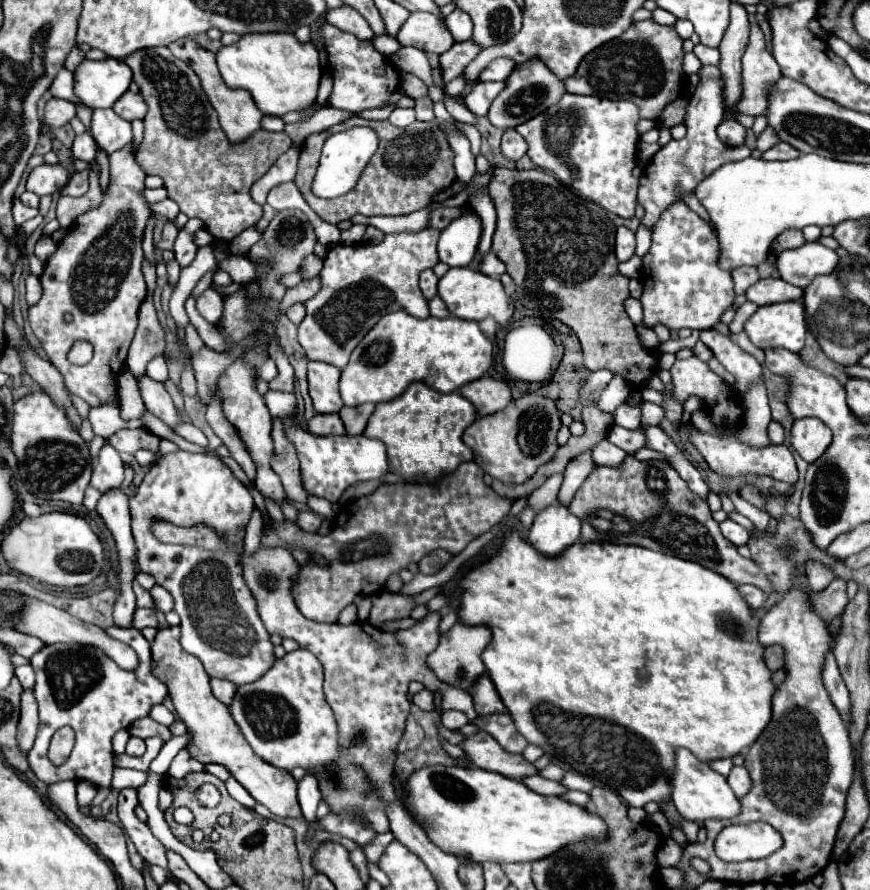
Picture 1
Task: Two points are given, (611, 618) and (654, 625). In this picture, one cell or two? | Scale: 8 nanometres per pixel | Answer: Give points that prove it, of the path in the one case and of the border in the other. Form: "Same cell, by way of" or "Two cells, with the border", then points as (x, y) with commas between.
Same cell, by way of (633, 617)

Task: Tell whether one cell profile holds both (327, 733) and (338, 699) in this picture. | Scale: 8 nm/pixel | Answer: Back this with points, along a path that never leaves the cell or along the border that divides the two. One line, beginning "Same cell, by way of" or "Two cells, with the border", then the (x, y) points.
Two cells, with the border (311, 652), (322, 663), (324, 669), (323, 691), (326, 702), (328, 702), (336, 717), (338, 744), (351, 755), (353, 763), (363, 769), (365, 773)

